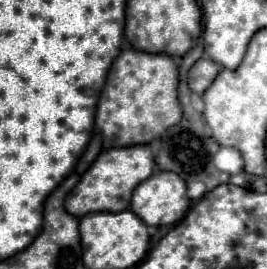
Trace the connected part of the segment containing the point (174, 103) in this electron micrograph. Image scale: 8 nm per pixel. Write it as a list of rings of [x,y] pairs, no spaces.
[[[124,49],[110,67],[100,93],[96,127],[102,133],[104,149],[152,143],[170,125],[178,123],[182,109],[178,103],[178,65],[170,55],[150,55],[138,49]]]

